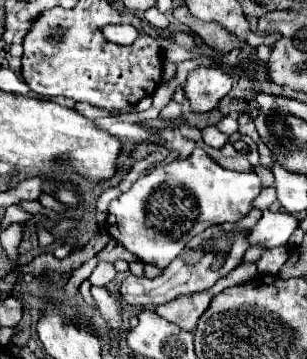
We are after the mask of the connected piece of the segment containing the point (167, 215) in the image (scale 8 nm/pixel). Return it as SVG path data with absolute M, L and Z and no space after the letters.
M196 147L188 159L158 165L114 199L108 209L106 227L110 237L134 253L142 263L168 267L194 235L212 225L244 219L258 195L260 177L256 173L224 169L208 157L204 149Z

